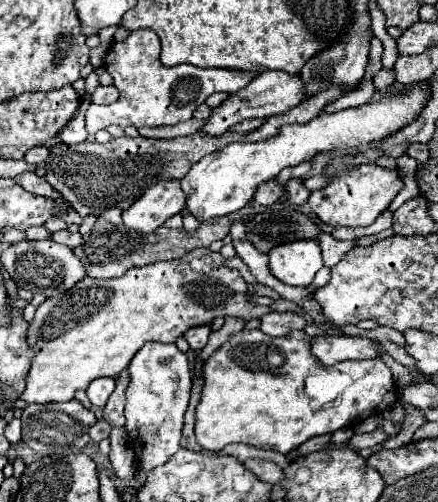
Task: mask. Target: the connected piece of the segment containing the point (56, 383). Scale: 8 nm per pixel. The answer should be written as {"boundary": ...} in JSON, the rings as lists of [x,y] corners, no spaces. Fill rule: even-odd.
{"boundary":[[[193,249],[181,259],[157,261],[147,267],[129,269],[117,279],[91,279],[83,277],[75,287],[59,297],[49,297],[37,307],[37,313],[27,329],[27,345],[35,351],[31,361],[31,371],[27,375],[27,387],[20,398],[27,403],[61,403],[73,399],[77,389],[87,389],[87,385],[97,377],[117,377],[133,359],[133,355],[147,341],[173,343],[187,329],[211,323],[215,317],[235,315],[243,319],[263,317],[271,307],[251,305],[245,297],[247,283],[235,269],[223,265],[221,253],[209,249]]]}

